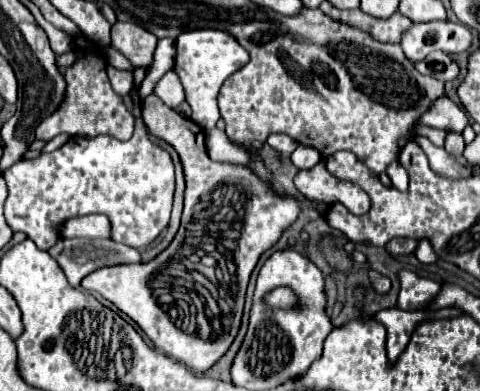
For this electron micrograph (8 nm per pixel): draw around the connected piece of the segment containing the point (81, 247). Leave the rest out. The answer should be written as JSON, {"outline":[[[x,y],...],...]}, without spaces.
{"outline":[[[64,239],[50,247],[48,253],[58,261],[72,287],[78,287],[88,273],[100,267],[142,261],[138,249],[104,239]]]}

